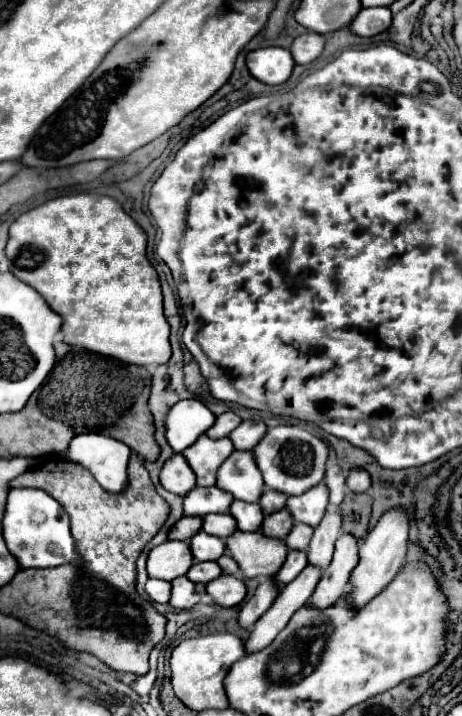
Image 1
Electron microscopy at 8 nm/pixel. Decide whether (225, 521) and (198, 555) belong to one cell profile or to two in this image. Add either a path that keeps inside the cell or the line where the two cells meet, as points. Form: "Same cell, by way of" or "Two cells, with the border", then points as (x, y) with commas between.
Two cells, with the border (201, 530), (204, 530), (207, 534), (210, 534), (211, 536), (222, 538), (225, 541)

